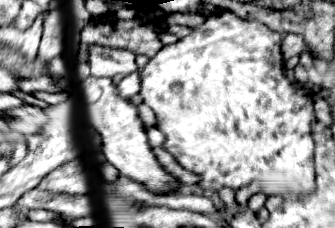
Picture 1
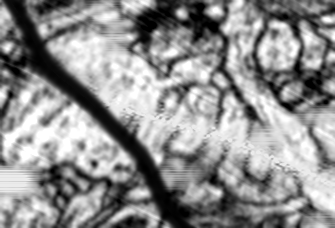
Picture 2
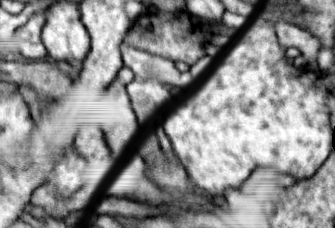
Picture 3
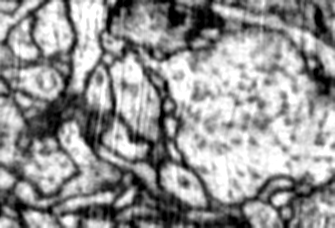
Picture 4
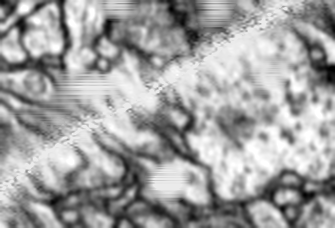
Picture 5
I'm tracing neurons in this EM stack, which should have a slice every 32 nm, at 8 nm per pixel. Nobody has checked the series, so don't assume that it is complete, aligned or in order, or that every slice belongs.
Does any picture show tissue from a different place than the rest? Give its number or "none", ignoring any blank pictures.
none

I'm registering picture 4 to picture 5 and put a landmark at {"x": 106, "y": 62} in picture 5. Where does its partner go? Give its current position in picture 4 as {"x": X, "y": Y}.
{"x": 110, "y": 56}

